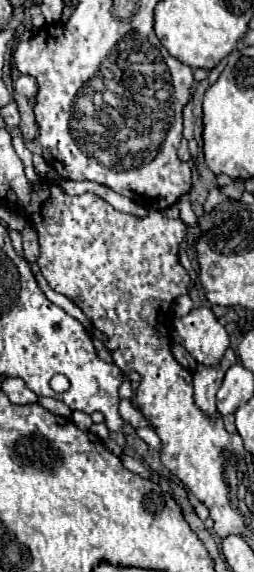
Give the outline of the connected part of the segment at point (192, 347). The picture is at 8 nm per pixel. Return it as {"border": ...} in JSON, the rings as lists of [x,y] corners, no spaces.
{"border":[[[204,306],[174,320],[172,340],[180,340],[188,354],[204,366],[216,366],[230,344],[224,326]]]}

